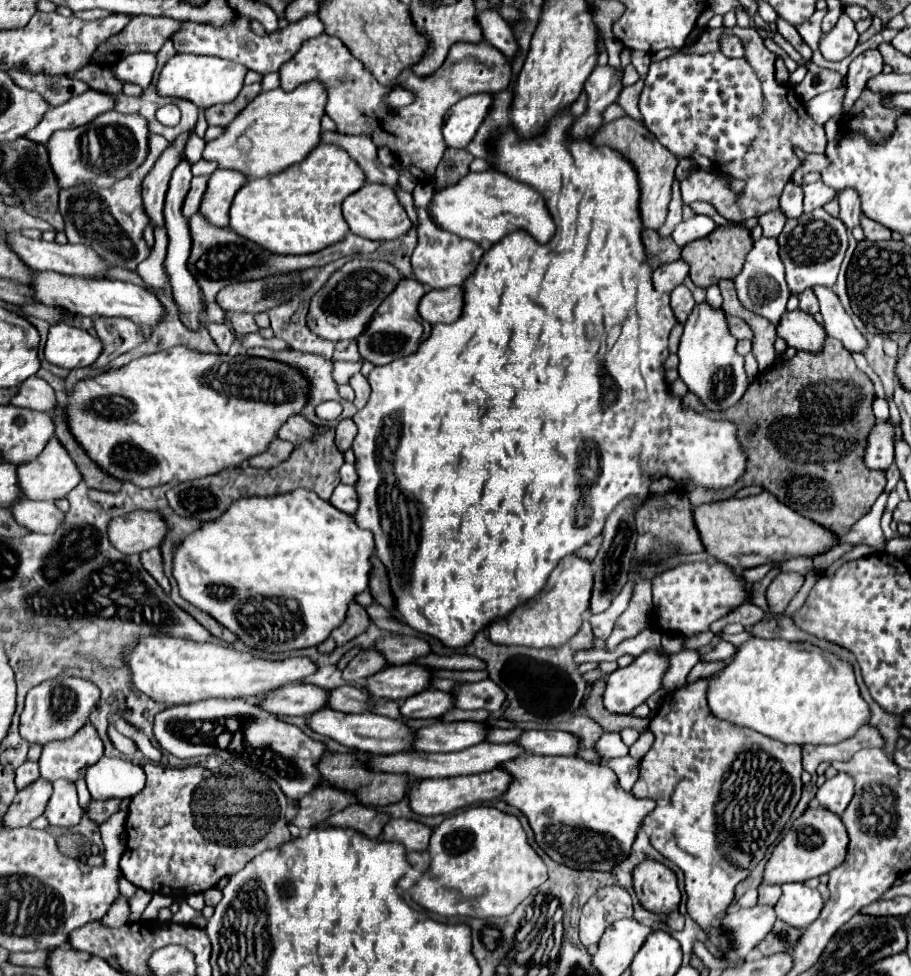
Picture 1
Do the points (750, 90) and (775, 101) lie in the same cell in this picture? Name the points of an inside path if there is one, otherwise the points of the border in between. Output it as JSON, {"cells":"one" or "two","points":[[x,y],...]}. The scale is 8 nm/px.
{"cells":"two","points":[[748,149],[750,144],[757,138],[765,106],[765,98],[755,71],[753,71],[752,66],[744,58]]}

